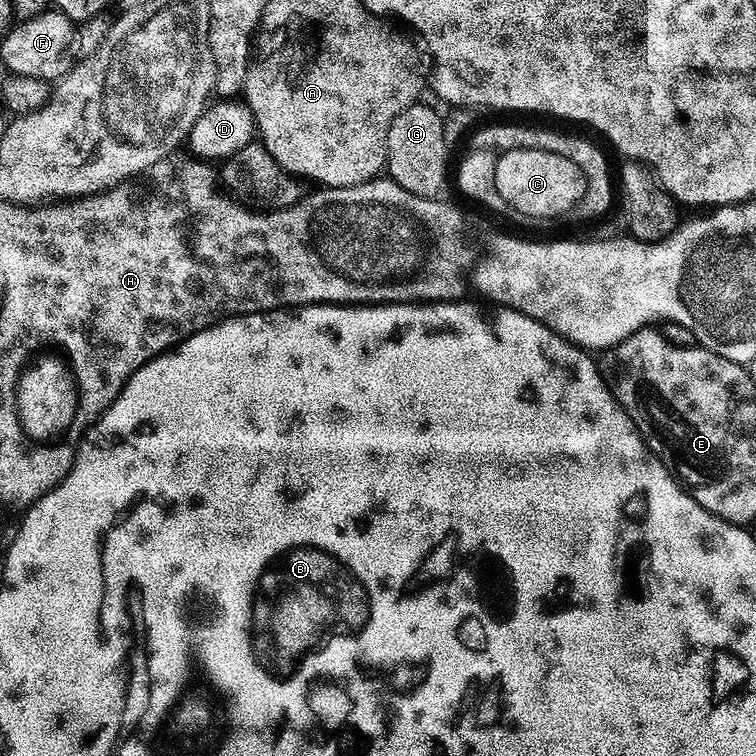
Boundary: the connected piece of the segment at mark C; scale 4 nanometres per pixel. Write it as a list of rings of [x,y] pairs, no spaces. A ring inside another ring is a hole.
[[[510,150],[496,157],[496,181],[498,194],[502,194],[509,209],[524,216],[537,216],[548,220],[551,216],[571,213],[586,190],[586,178],[570,158],[554,154],[550,150]]]

